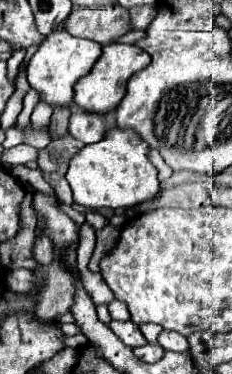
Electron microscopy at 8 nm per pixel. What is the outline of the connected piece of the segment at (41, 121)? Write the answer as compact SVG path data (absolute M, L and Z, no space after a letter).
M38 102L32 112L32 126L36 130L44 130L50 124L53 109L45 102Z

